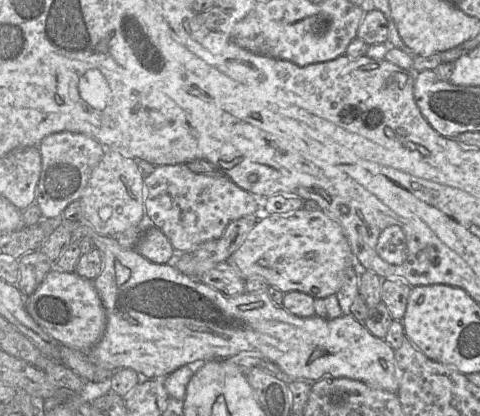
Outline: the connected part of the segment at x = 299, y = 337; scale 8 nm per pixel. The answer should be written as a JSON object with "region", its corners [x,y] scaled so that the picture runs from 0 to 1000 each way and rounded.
{"region":[[[125,519],[90,526],[81,538],[96,558],[96,572],[119,543],[131,543],[152,565],[185,572],[210,606],[215,644],[192,678],[221,752],[221,784],[208,820],[181,849],[204,882],[227,892],[269,885],[298,909],[340,911],[394,873],[471,863],[506,844],[525,844],[573,873],[606,916],[652,921],[675,909],[727,909],[813,942],[829,940],[831,892],[823,841],[800,815],[777,808],[756,776],[729,755],[696,767],[673,767],[656,757],[621,762],[588,736],[573,733],[552,700],[471,712],[377,656],[360,635],[319,632],[283,599],[254,594],[238,570],[202,560],[173,531],[135,529]]]}

